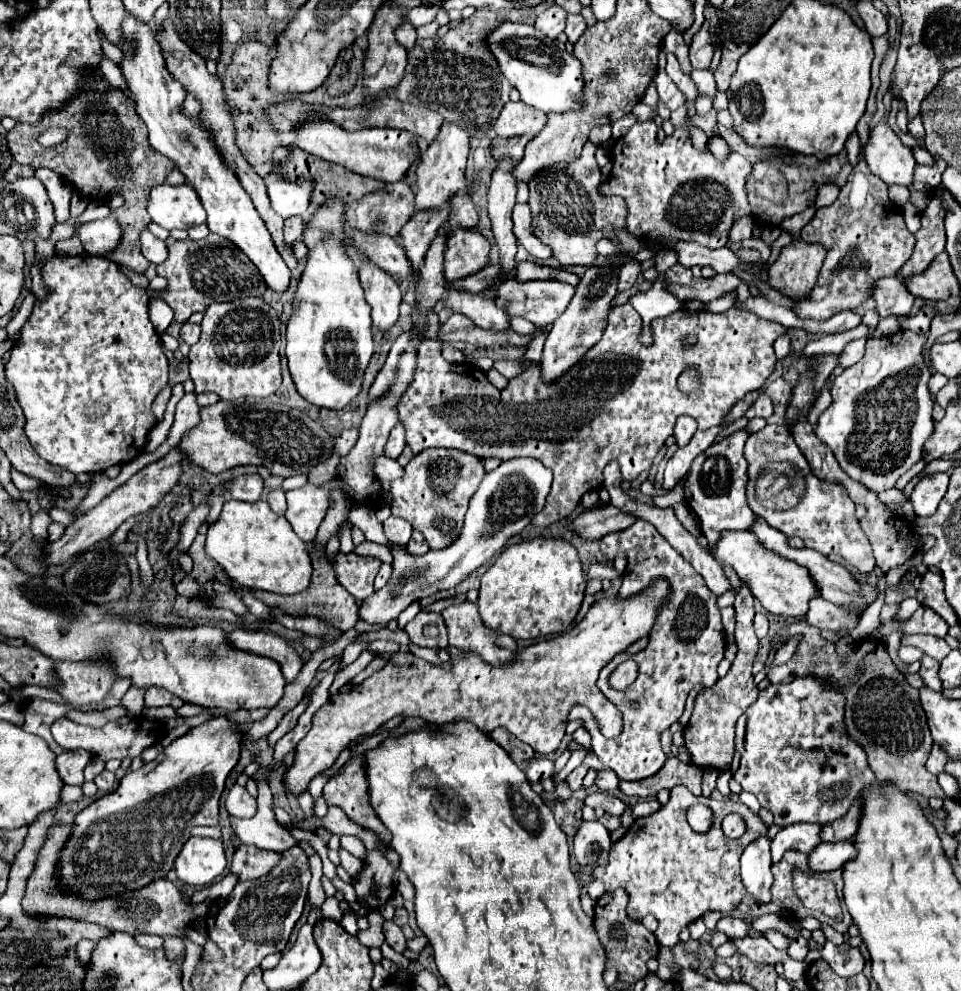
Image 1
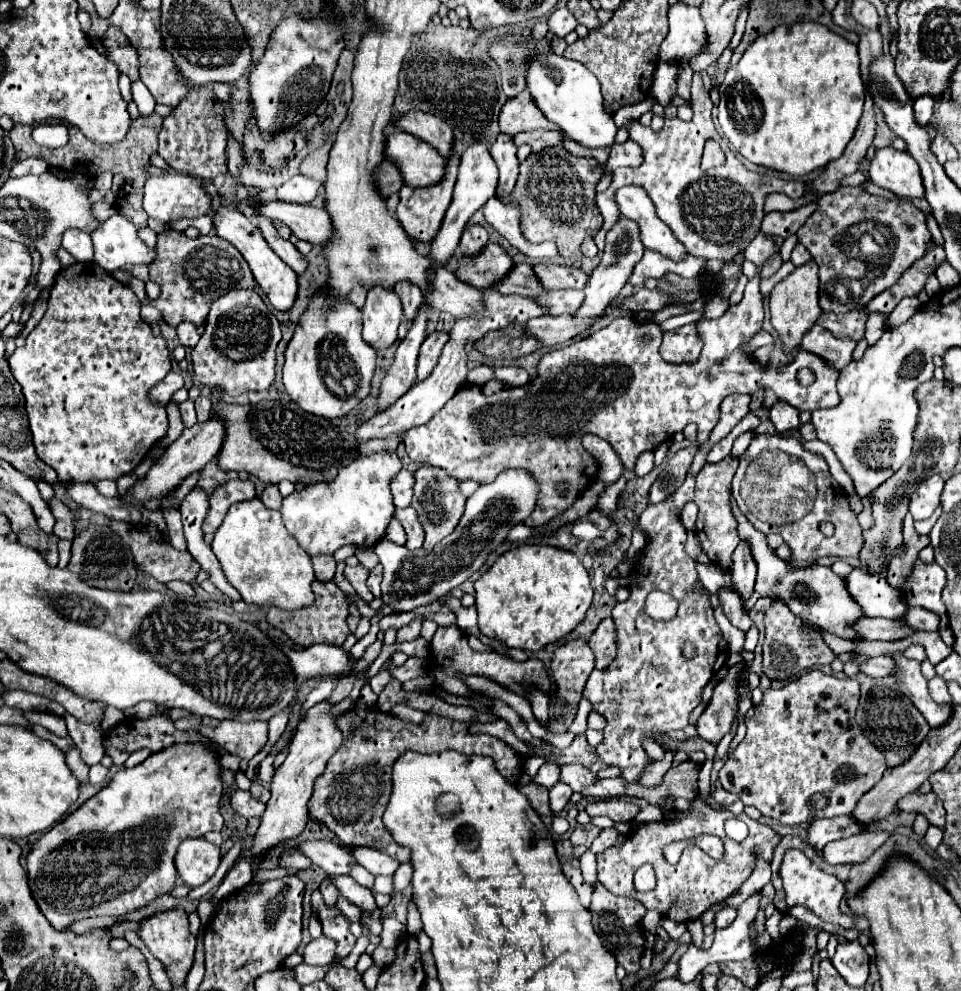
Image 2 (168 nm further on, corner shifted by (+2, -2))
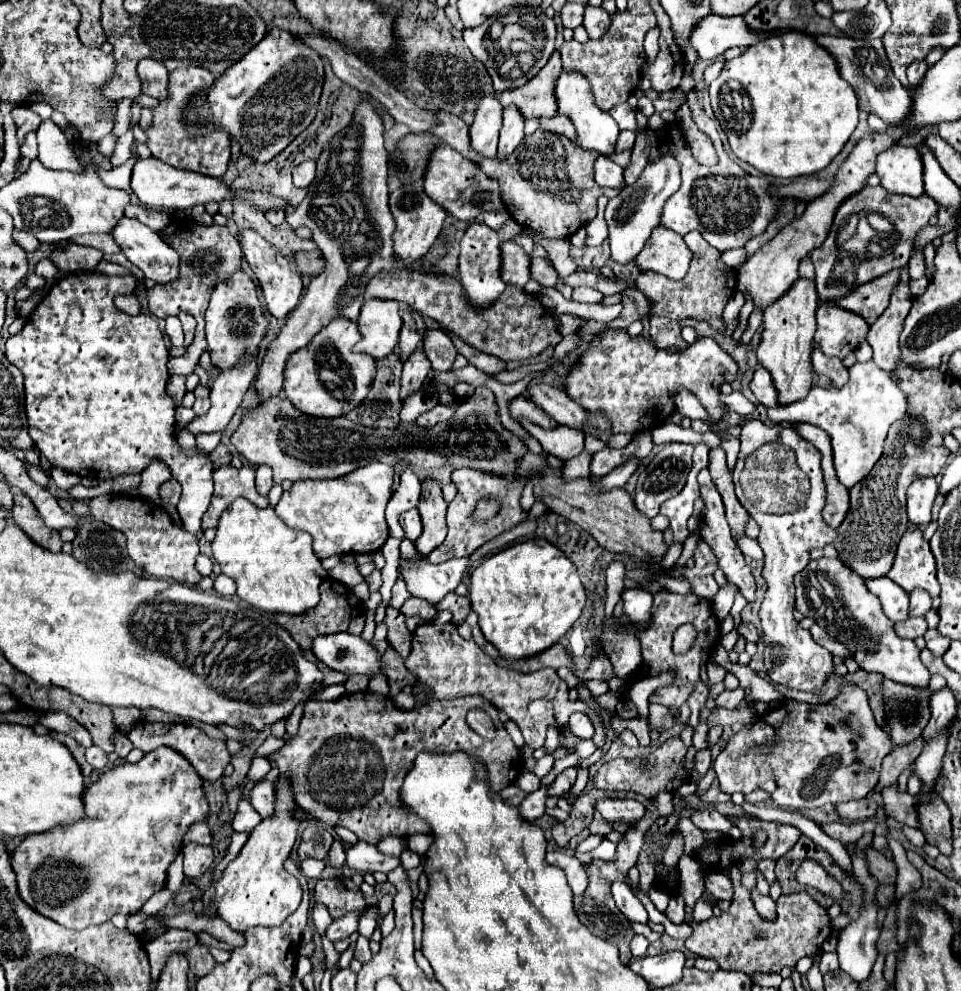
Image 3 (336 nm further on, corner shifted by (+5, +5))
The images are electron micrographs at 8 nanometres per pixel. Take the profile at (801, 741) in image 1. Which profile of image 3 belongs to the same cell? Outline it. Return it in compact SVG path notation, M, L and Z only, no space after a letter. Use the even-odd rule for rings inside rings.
M846 683L838 697L828 703L800 703L796 699L786 699L778 709L772 709L764 717L758 717L754 725L742 727L734 733L728 745L714 761L716 777L720 781L720 789L728 795L742 793L748 795L756 789L762 789L770 795L770 801L778 809L786 811L806 811L824 807L828 803L838 805L846 801L864 799L880 777L882 759L892 751L892 741L888 733L884 733L872 715L868 705L868 697L864 689L854 683Z

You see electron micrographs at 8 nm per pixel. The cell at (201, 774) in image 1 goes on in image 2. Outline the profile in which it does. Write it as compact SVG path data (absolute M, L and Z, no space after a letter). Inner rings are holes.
M175 744L175 746L169 746L169 748L165 748L157 754L151 754L149 758L145 758L145 762L141 762L139 766L135 766L131 770L127 770L127 768L119 770L101 792L97 792L83 806L79 806L73 814L69 814L63 822L55 824L39 840L35 840L35 844L31 846L31 852L27 854L27 876L29 876L31 894L33 894L39 910L49 920L49 924L57 930L69 930L73 922L79 922L79 920L85 920L85 918L123 916L123 914L135 912L139 908L145 908L157 896L163 896L163 894L171 892L175 882L177 882L177 872L175 872L175 862L173 862L177 846L187 838L201 838L205 832L221 830L221 826L223 826L223 818L219 814L219 798L221 798L221 790L223 790L219 774L221 774L219 756L211 746L207 746L207 744Z

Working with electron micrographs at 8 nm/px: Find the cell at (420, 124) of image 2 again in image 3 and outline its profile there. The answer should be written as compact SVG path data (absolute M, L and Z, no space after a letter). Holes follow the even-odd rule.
M438 111L430 135L442 139L442 143L478 163L490 179L498 181L502 201L514 221L542 233L546 239L568 239L574 235L582 225L596 217L596 199L610 193L610 189L604 189L594 181L594 161L598 153L586 151L576 141L556 137L554 133L534 131L530 137L524 137L520 149L516 149L508 161L484 159L478 153L472 153L468 125L452 113Z

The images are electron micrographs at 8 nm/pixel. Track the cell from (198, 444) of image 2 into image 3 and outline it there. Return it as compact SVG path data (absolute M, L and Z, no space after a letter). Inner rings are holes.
M242 361L234 369L222 371L210 389L210 399L212 407L208 413L194 417L186 429L196 437L200 433L216 433L224 431L226 425L230 423L232 415L242 403L242 395L250 387L254 375L256 375L256 361Z

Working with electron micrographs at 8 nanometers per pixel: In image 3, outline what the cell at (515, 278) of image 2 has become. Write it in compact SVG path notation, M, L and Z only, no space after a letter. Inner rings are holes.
M532 259L530 273L532 273L532 279L540 283L540 287L554 287L558 281L554 267L546 259Z

